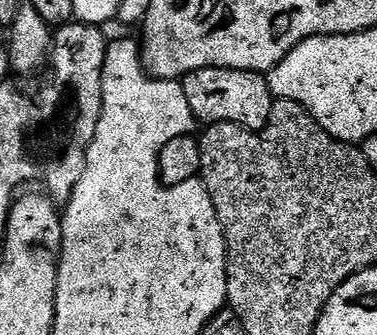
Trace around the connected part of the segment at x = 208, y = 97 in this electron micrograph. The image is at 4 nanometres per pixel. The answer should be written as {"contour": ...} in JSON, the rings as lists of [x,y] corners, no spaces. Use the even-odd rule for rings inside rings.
{"contour":[[[202,68],[184,76],[181,83],[200,125],[239,124],[251,132],[260,132],[271,120],[273,97],[266,75],[232,68]]]}

